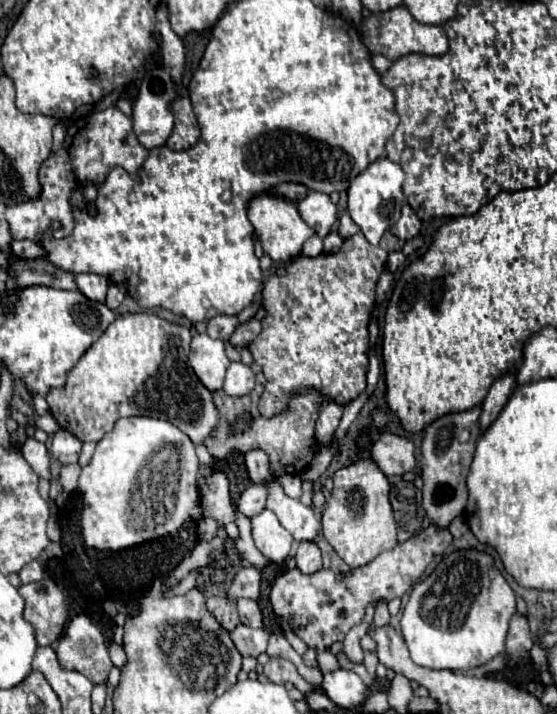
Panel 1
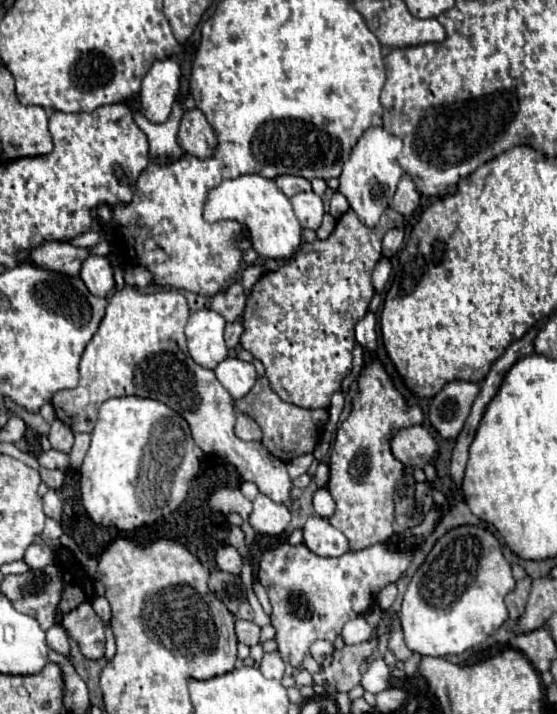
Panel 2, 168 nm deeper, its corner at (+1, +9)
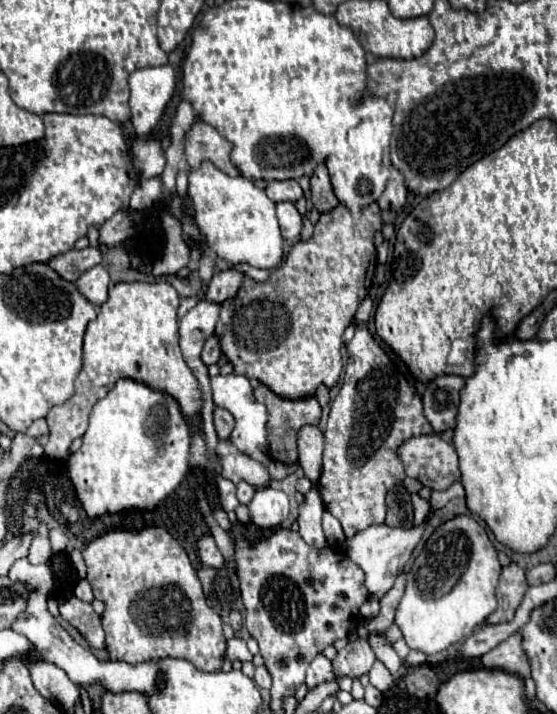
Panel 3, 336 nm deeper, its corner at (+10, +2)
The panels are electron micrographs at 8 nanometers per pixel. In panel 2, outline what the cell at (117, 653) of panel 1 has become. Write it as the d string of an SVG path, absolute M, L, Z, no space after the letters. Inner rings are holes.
M96 597L96 599L92 601L92 607L94 607L94 611L104 619L104 623L110 621L112 613L110 613L110 605L108 605L108 599L106 599L106 597Z

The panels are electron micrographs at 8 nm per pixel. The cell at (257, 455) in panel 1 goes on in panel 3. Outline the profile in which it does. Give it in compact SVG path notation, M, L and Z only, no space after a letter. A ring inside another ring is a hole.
M215 408L213 412L213 422L215 422L215 430L217 436L221 440L229 438L229 432L233 432L233 416L229 412L225 412L223 408Z

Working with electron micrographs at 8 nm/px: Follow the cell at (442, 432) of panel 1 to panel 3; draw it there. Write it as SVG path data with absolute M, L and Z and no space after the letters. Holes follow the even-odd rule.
M439 376L425 386L423 414L435 432L455 428L459 394L463 388L465 380L459 376Z

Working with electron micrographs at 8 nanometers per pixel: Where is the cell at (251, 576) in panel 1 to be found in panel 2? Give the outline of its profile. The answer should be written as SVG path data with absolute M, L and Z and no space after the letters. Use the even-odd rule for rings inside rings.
M222 545L216 551L216 563L220 563L220 569L226 571L226 573L240 573L242 559L240 559L240 555L238 555L238 551L234 547Z

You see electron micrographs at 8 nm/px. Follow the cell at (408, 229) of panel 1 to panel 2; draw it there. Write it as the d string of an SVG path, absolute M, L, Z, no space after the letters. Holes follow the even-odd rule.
M402 175L396 195L394 195L394 201L392 201L392 207L406 217L418 207L418 201L420 201L420 195L416 191L414 179L410 175Z

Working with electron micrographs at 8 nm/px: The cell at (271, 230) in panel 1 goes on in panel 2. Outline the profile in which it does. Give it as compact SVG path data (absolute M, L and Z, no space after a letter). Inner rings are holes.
M240 175L236 179L226 179L218 187L210 189L206 195L204 217L214 219L234 219L248 229L252 249L262 259L290 259L302 241L302 227L292 211L290 199L276 187L272 179L262 175Z

